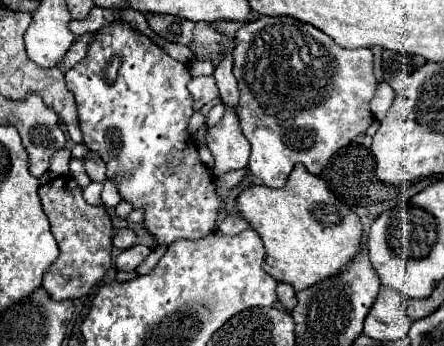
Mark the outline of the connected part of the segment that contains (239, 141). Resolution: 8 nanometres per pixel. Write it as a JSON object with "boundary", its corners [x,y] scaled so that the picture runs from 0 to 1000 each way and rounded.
{"boundary":[[[507,303],[507,332],[498,338],[498,350],[466,379],[462,408],[484,454],[480,506],[556,483],[565,419],[543,384],[529,315],[520,315],[516,303]]]}

